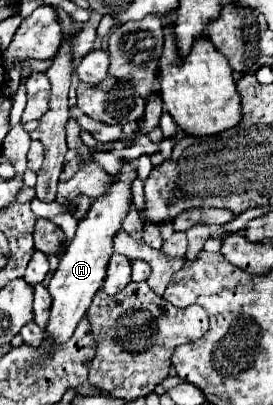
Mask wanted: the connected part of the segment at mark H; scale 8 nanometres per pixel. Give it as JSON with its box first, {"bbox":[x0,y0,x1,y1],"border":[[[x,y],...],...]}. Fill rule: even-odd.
{"bbox":[43,164,137,346],"border":[[[125,164],[121,170],[121,176],[115,178],[115,186],[111,190],[107,190],[103,196],[99,196],[97,200],[93,200],[93,206],[89,208],[87,216],[77,226],[75,238],[69,242],[67,250],[61,254],[59,268],[55,270],[55,274],[51,276],[51,282],[47,286],[53,302],[51,302],[51,310],[49,310],[49,322],[45,328],[43,344],[59,346],[59,344],[67,342],[73,336],[79,320],[85,316],[85,312],[93,300],[93,294],[103,286],[105,268],[107,268],[109,256],[113,254],[111,238],[115,236],[115,232],[121,230],[121,222],[129,210],[129,202],[133,198],[131,196],[131,180],[135,176],[137,176],[135,168]]]}

